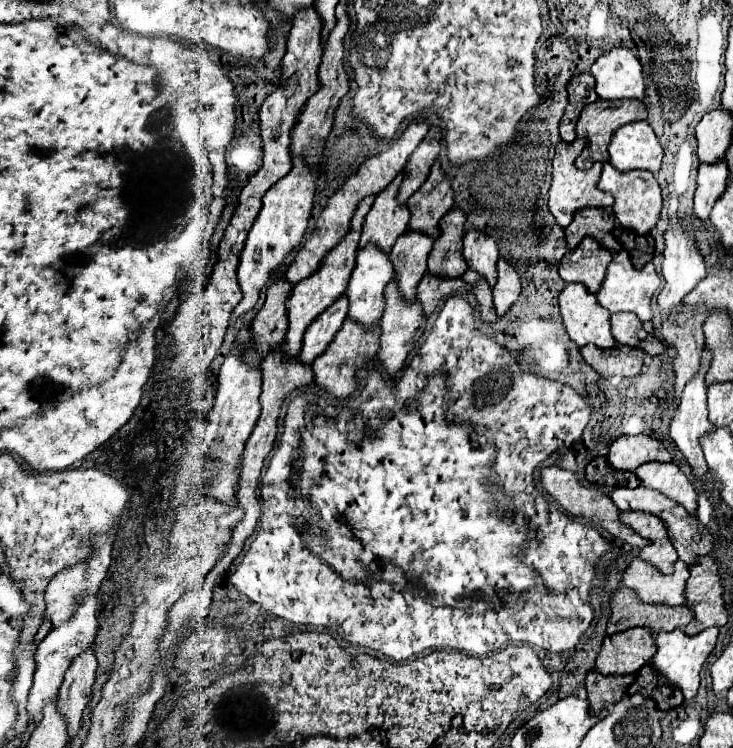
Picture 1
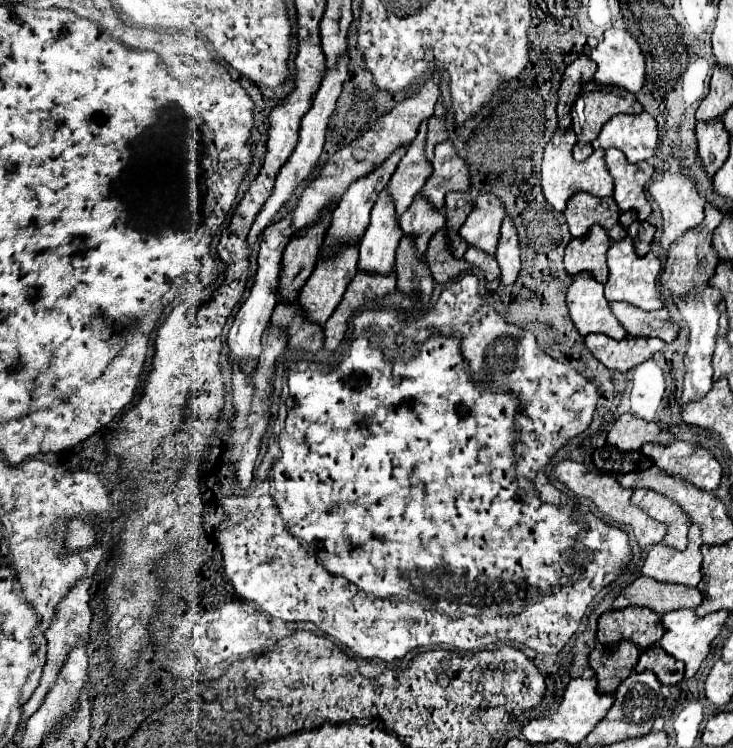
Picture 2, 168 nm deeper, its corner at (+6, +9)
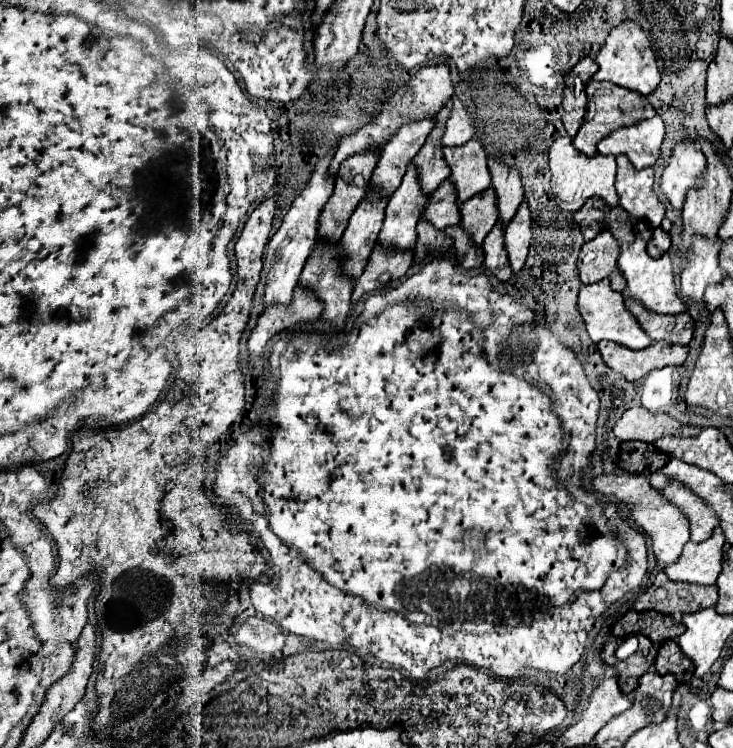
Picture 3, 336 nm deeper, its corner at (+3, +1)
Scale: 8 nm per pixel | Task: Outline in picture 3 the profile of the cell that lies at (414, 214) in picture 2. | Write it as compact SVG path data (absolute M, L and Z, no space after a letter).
M444 181L426 201L426 207L420 219L428 221L438 229L446 229L448 225L458 225L460 213L458 213L458 203L454 195L456 195L454 187L448 181Z

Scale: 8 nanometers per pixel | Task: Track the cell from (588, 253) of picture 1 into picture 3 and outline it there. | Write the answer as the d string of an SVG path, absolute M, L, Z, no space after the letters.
M602 231L596 239L584 243L578 257L580 281L588 285L602 279L610 279L610 287L614 291L622 291L626 287L626 281L616 267L618 255L620 247L618 241L610 235L610 231Z

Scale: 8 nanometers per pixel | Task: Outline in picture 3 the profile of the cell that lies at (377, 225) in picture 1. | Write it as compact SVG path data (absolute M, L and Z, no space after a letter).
M444 107L436 115L434 129L430 131L426 143L422 145L422 149L418 151L418 155L412 161L416 165L416 169L418 169L418 183L420 183L420 187L422 187L422 191L426 195L436 191L438 185L442 181L446 181L448 175L450 175L450 167L446 165L446 161L442 157L442 143L440 143L448 115L450 115L448 107Z

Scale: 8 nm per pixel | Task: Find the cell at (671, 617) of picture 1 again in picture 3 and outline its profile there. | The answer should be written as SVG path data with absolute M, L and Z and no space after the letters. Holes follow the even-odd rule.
M658 573L650 589L634 601L632 609L672 615L672 613L694 613L702 609L702 605L696 603L688 583L672 583L664 573ZM678 585L686 585L686 587L678 587Z

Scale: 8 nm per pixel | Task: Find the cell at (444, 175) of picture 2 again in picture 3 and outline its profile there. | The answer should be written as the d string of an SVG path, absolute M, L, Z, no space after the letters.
M468 141L462 147L444 147L444 159L452 171L448 181L456 189L458 203L490 187L486 153L478 141Z

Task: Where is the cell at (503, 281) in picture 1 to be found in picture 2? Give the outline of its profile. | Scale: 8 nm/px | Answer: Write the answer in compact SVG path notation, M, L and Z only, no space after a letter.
M511 217L503 219L501 225L501 239L497 245L497 261L501 267L501 283L503 285L511 285L515 283L519 269L521 269L521 259L519 259L521 251L519 251L519 237L517 237L517 229Z

